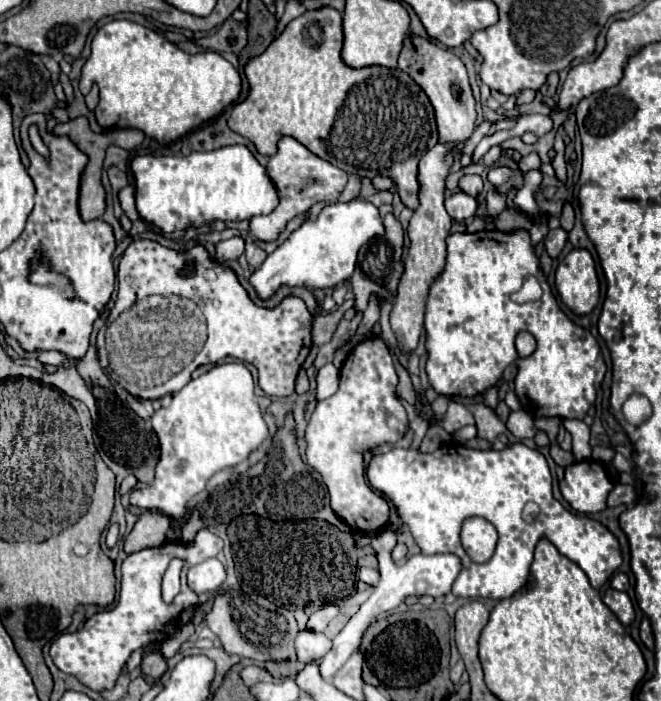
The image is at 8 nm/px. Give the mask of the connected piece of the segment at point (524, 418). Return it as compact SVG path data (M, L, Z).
M525 410L511 412L511 414L509 414L509 420L506 421L506 426L509 428L509 432L511 432L515 438L519 438L519 440L525 440L525 438L533 438L533 436L535 436L533 418L531 418Z

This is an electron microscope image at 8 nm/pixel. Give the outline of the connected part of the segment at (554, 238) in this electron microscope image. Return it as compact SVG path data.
M555 228L555 230L549 230L547 236L545 236L545 250L549 252L551 258L557 258L567 242L567 232L563 228Z

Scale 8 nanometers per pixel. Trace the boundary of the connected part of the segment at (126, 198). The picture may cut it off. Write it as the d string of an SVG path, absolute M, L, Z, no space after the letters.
M131 186L123 188L123 190L119 192L119 200L121 200L123 212L129 216L131 221L139 219L139 212L137 212L137 208L135 208L135 188L131 188Z

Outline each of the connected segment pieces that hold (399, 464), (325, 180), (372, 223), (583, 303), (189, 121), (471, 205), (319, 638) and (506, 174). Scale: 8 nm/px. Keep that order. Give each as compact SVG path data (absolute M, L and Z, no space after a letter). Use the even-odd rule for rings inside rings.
M445 444L433 454L421 454L417 450L403 450L403 448L393 448L387 454L375 456L369 466L367 466L367 478L369 484L383 492L385 498L391 498L391 502L397 506L401 512L405 524L411 528L411 534L421 548L423 554L447 553L457 554L461 558L461 572L457 576L457 582L453 584L453 594L461 598L493 598L493 600L503 600L513 596L517 590L527 586L531 582L531 562L533 562L533 550L539 540L549 540L563 556L567 556L571 562L575 562L589 578L593 588L601 588L621 566L621 550L617 538L597 520L589 516L575 516L569 510L565 510L551 494L551 472L547 466L547 460L541 452L531 450L523 444L511 444L505 450L477 450L465 448L464 445ZM527 502L535 502L539 506L539 514L525 520L523 518L523 508ZM469 516L481 516L489 522L499 532L499 542L493 558L487 564L475 564L469 560L465 554L461 540L459 540L459 530L465 518Z
M283 136L279 140L279 150L267 162L267 174L275 182L279 190L279 206L267 216L255 216L249 220L249 234L261 242L273 242L285 230L287 222L297 214L309 210L315 202L335 202L337 196L343 192L347 184L347 174L337 166L321 160L319 156L311 154L303 144L299 144L291 136Z
M355 198L329 204L315 220L307 220L293 230L291 236L265 258L265 262L251 274L251 284L263 298L269 298L281 284L331 288L353 274L359 248L373 236L383 236L383 232L379 210L371 202Z
M585 248L571 250L555 272L557 290L563 302L575 314L587 314L599 300L599 282L595 262Z
M113 20L99 28L91 42L91 58L83 66L79 84L99 86L99 104L95 108L95 118L101 128L137 128L159 144L175 142L203 122L219 116L221 110L237 100L241 92L239 72L221 54L203 52L191 56L177 44L159 36L155 30L145 28L133 20Z
M457 192L457 194L453 194L453 196L449 196L445 200L445 208L447 208L447 212L449 212L449 216L453 220L459 220L461 222L461 220L473 218L477 214L479 202L477 202L477 198L469 196L465 192Z
M305 630L305 632L299 632L299 636L295 640L297 658L303 664L319 662L329 650L331 650L331 640L325 634L319 634L319 632Z
M497 166L497 168L491 168L491 170L489 170L489 176L487 176L487 178L489 178L489 182L491 182L493 186L499 188L499 186L503 186L511 176L513 176L513 172L511 172L509 168Z

